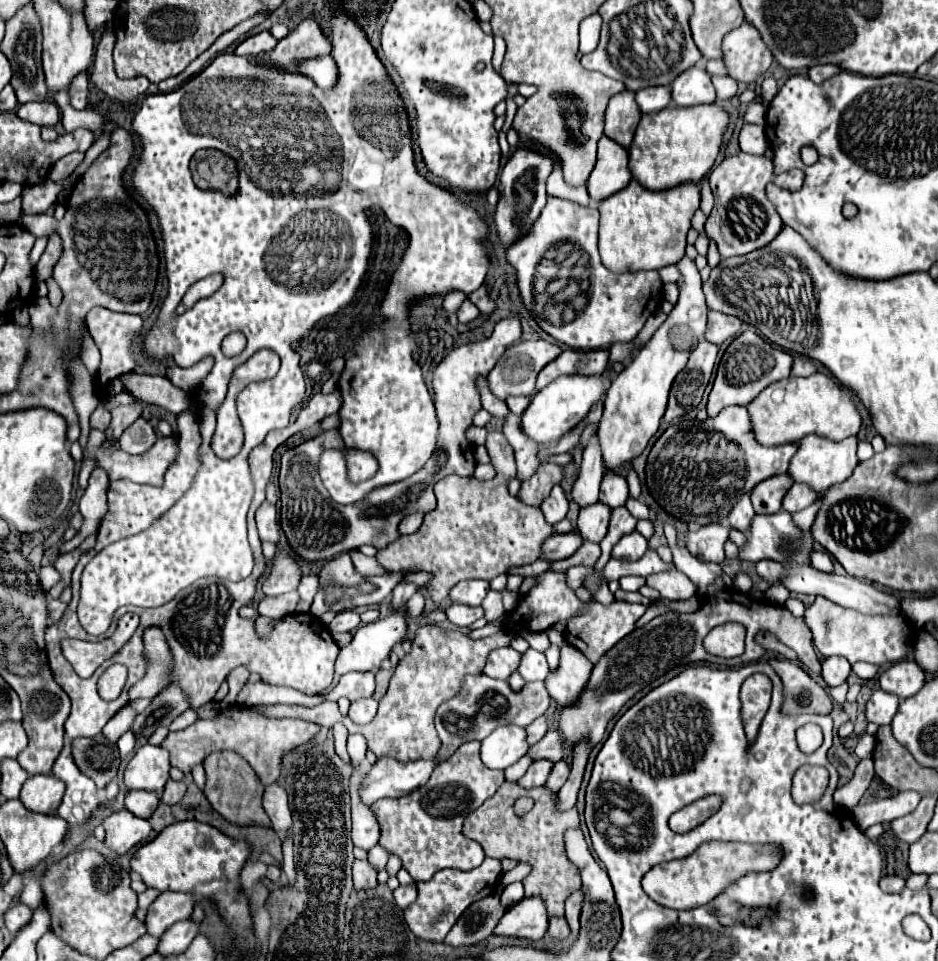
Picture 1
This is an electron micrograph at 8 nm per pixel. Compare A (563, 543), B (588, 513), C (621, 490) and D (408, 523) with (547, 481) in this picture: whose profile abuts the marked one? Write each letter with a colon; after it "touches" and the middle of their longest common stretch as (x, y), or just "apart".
A: apart
B: apart
C: apart
D: apart

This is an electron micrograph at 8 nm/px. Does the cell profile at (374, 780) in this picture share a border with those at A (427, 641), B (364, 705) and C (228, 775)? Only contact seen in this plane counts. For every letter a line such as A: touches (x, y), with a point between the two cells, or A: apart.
A: touches (406, 761)
B: apart
C: apart

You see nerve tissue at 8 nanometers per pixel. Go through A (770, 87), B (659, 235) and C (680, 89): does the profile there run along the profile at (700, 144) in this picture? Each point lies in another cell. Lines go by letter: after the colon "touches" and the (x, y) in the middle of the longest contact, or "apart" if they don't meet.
A: apart
B: touches (662, 189)
C: touches (692, 105)

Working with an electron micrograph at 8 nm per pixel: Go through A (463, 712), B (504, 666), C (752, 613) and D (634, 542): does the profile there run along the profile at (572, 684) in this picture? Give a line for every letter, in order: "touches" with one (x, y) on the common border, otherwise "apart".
A: touches (547, 690)
B: apart
C: touches (581, 690)
D: apart

